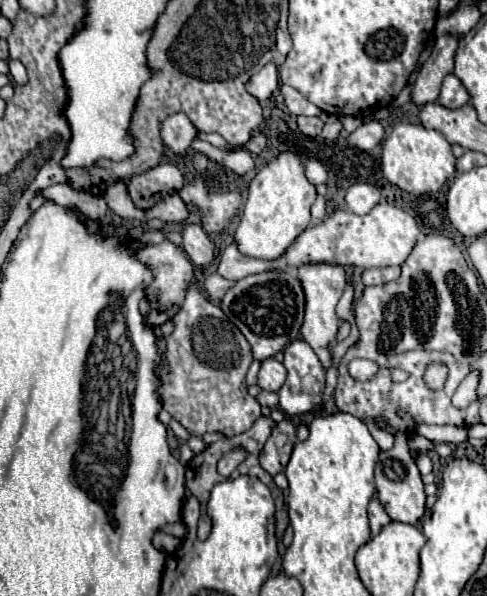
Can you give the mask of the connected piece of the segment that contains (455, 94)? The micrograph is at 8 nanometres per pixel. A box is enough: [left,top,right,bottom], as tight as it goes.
[438,74,470,108]

